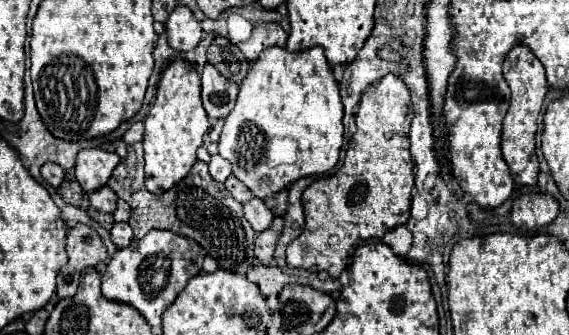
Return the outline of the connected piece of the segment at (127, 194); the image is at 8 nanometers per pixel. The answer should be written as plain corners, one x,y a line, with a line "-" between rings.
135,142
135,144
129,144
127,156
113,170
113,176
109,178
107,186
113,188
113,192
131,206
129,226
135,238
143,238
151,228
163,228
201,244
209,256
217,258
219,268
223,270
245,274
247,268
255,264
255,256
253,256
255,230
245,220
241,204
237,204
233,196
229,196
223,184
211,178
205,162
197,160
191,172
175,188
161,194
153,194
153,192
147,192
145,188
143,144

